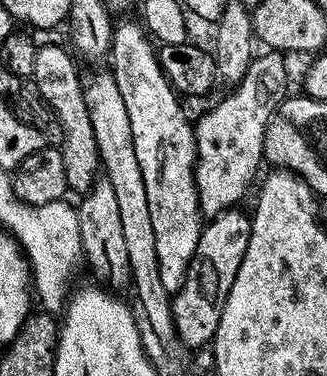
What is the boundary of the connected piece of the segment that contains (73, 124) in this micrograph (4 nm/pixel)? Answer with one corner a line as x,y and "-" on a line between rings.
44,45
38,48
38,59
34,59
34,71
31,80
36,82
36,90
40,92
48,108
60,120
62,140
58,148
62,155
62,163
66,163
66,183
69,190
76,195
83,195
92,190
98,180
102,164
94,139
94,127
90,127
90,111
86,107
84,85
80,73
76,70
76,61
60,45

